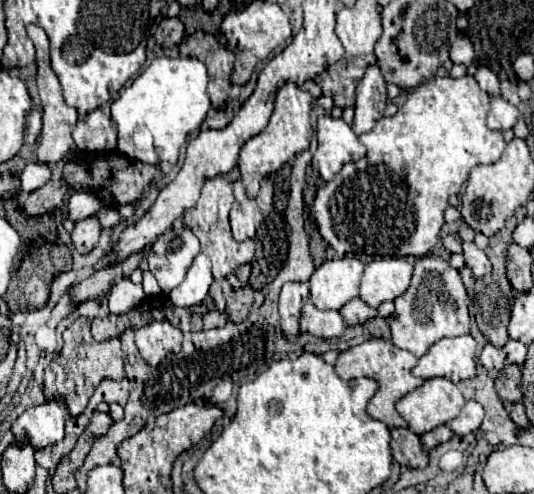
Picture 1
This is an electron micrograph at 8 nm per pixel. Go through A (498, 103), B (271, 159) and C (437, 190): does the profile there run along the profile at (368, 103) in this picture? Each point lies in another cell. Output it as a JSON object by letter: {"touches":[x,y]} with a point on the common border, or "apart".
{"A":"apart","B":"apart","C":{"touches":[373,127]}}

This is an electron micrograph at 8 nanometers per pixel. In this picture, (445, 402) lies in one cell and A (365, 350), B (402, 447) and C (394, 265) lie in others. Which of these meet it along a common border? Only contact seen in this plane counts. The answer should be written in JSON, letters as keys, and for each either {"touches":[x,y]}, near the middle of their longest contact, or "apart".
{"A":{"touches":[401,398]},"B":{"touches":[413,431]},"C":"apart"}

